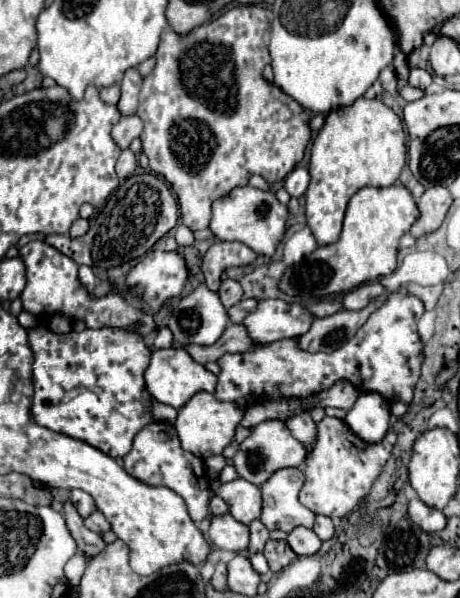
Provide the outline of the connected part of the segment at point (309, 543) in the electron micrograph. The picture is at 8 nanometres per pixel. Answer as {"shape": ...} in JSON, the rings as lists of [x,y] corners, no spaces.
{"shape":[[[297,527],[289,533],[287,537],[287,543],[289,547],[297,553],[297,555],[315,555],[321,547],[321,541],[319,537],[315,535],[313,529],[307,529],[307,527]]]}

